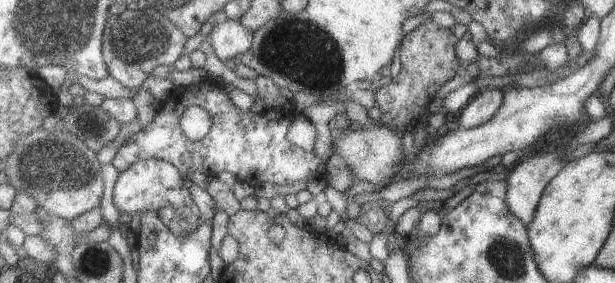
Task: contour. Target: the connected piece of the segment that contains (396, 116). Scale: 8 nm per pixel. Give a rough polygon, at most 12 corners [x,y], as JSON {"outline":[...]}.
{"outline":[[449,28],[404,36],[399,74],[374,92],[379,123],[403,131],[460,71]]}

